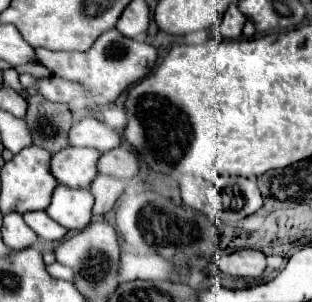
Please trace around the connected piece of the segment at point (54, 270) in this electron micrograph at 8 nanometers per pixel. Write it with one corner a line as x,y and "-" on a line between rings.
58,262
46,266
46,270
48,270
48,274
50,274
52,278
60,278
60,280
72,280
72,278
74,278
72,272
70,272
70,268
66,268
66,266
58,264

